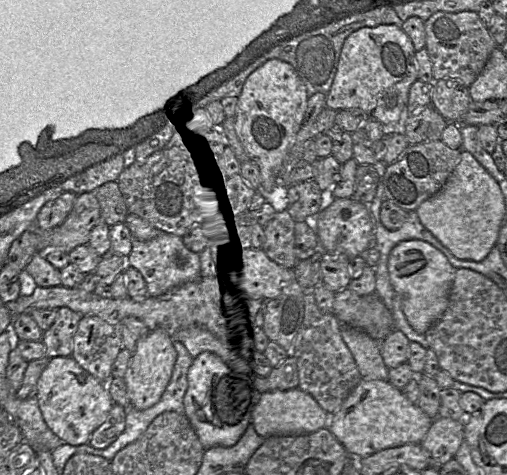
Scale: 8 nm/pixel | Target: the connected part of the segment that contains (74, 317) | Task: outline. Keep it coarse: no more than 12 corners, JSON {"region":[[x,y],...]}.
{"region":[[58,309],[41,339],[46,357],[72,355],[81,314]]}

